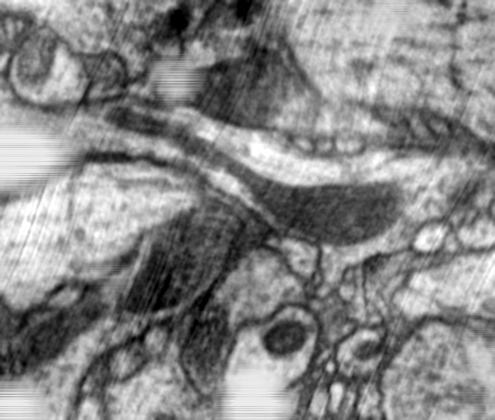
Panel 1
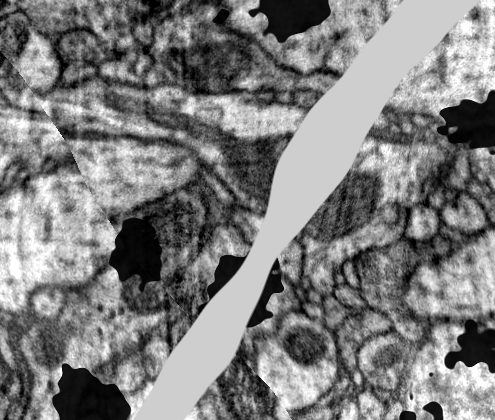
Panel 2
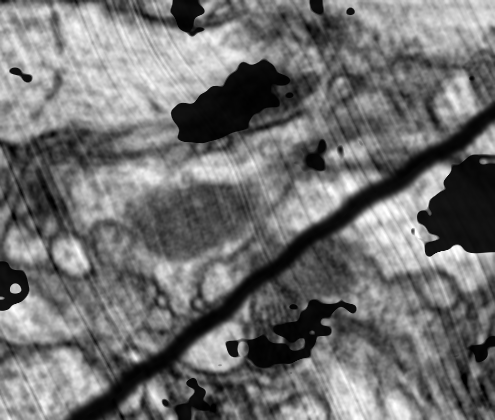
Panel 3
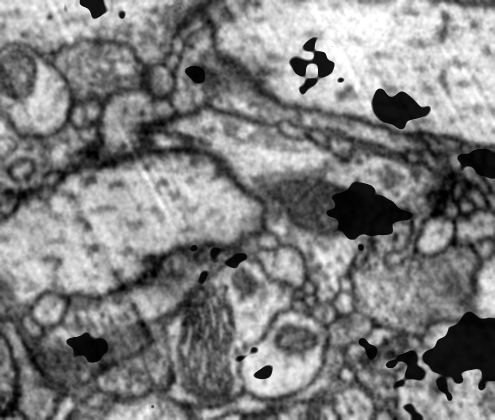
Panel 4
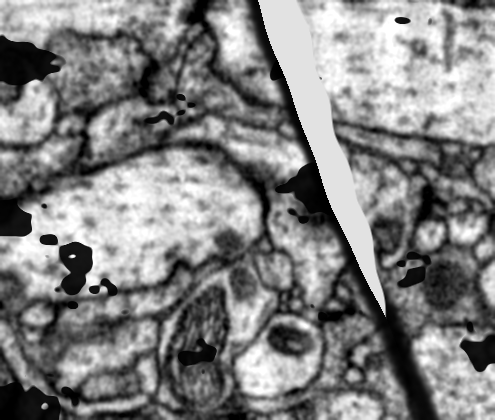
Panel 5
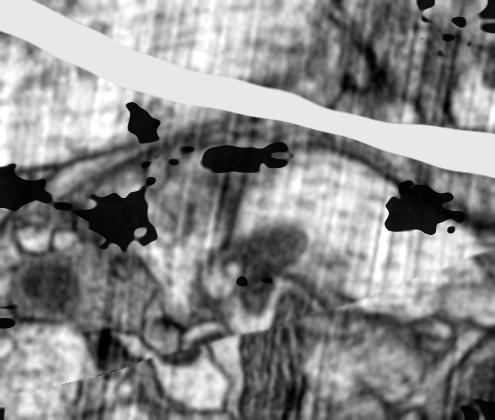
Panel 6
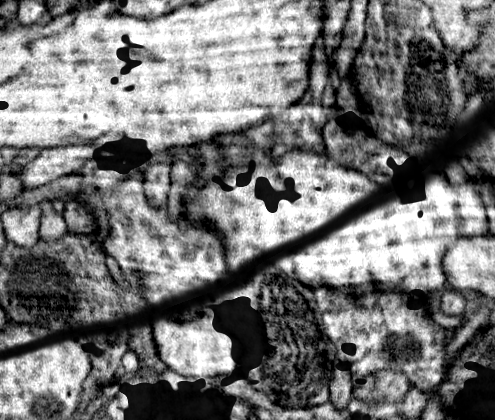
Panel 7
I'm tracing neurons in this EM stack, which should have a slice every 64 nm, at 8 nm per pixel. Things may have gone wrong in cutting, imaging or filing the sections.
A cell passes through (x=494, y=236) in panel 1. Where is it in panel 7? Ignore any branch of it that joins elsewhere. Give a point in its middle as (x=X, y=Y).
(x=20, y=225)

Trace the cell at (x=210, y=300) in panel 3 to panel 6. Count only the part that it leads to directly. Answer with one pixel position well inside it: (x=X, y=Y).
(x=218, y=281)

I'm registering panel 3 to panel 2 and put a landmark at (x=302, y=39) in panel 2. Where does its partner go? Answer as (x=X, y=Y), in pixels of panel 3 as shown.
(x=179, y=92)

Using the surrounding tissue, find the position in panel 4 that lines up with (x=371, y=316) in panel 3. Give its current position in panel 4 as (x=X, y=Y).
(x=115, y=333)

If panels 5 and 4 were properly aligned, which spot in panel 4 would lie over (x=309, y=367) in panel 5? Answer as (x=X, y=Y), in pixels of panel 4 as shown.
(x=313, y=367)

